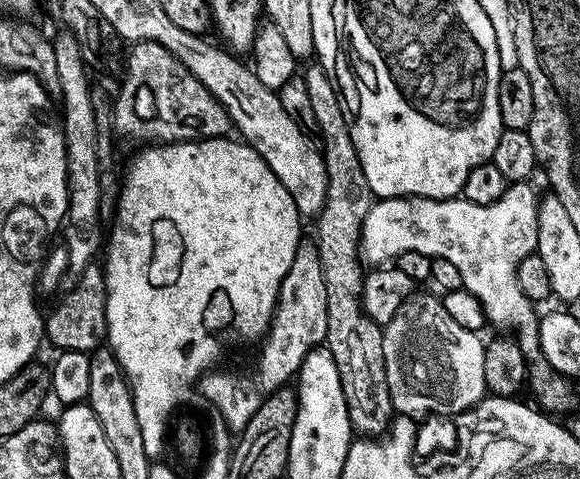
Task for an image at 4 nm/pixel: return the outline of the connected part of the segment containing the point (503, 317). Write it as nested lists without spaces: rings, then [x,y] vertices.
[[[529,181],[509,183],[502,195],[499,193],[493,200],[480,202],[469,202],[461,196],[377,199],[368,216],[364,216],[360,257],[370,268],[393,263],[404,252],[420,252],[432,260],[443,258],[456,264],[462,277],[462,289],[480,300],[487,323],[491,327],[499,326],[499,331],[509,332],[523,350],[527,363],[534,364],[540,358],[540,314],[534,311],[537,309],[528,296],[512,292],[512,275],[520,260],[538,249],[540,194],[530,185]]]

